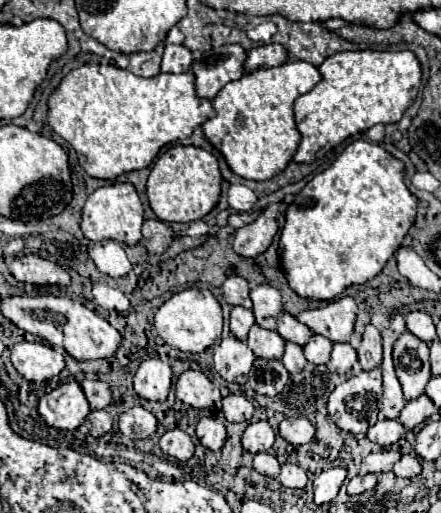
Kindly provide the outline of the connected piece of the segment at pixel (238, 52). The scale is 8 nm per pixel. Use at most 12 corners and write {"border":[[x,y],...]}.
{"border":[[224,44],[202,52],[190,68],[196,94],[212,100],[244,76],[246,50]]}

